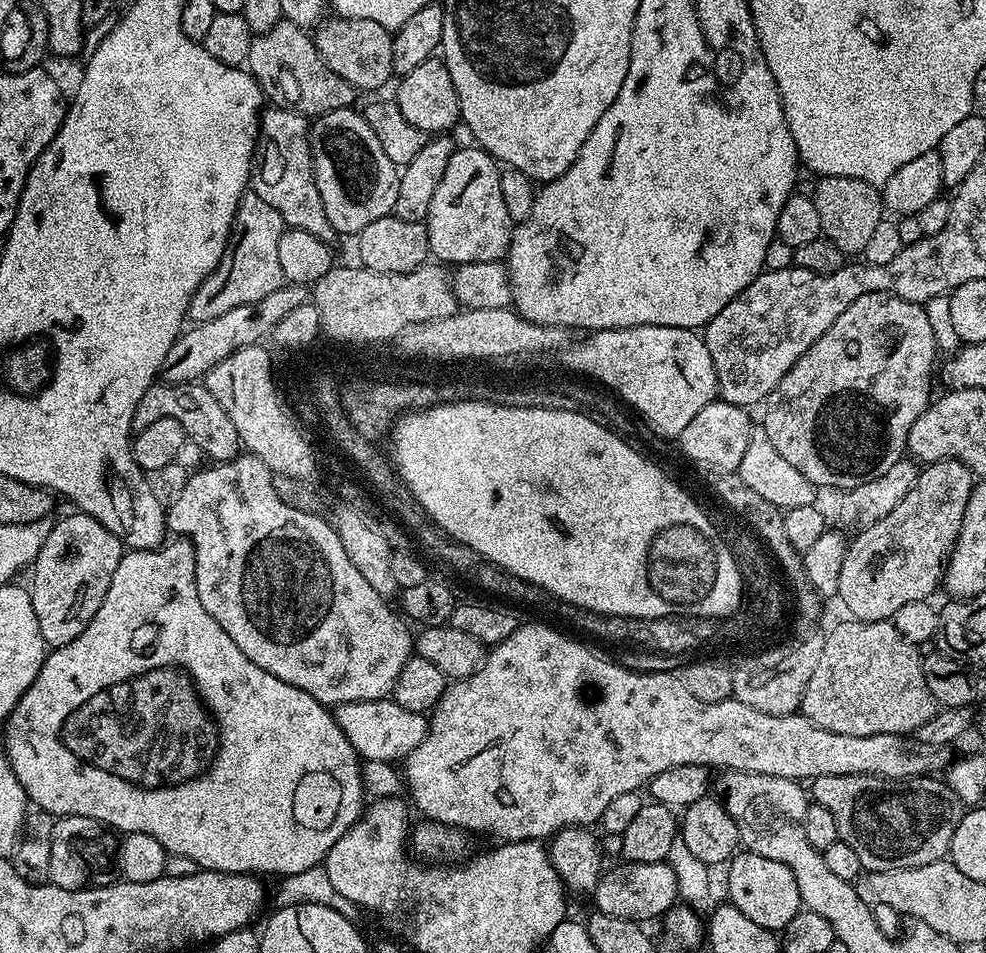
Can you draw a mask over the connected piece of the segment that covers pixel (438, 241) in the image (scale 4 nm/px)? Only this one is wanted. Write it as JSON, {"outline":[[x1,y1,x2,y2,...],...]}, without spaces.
{"outline":[[457,147,450,162,446,162,446,174,442,174,438,190,434,190,426,221,428,251,437,261,448,266,503,261,514,231,514,222,506,211,506,201,502,199,501,165,483,148,471,147]]}

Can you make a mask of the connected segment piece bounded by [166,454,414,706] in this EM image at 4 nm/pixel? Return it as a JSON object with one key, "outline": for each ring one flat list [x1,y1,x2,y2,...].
{"outline":[[241,454,235,460,226,460,223,462,213,463,212,468,205,472,196,472,184,484,184,489,177,494,166,508,166,524,169,529,172,528,177,532,177,537,187,538,194,549,194,577,198,586,198,598,202,598,202,606,234,638,234,646,254,662,262,670,274,674,274,678,282,678,290,686,310,694,313,698,325,706,335,706,345,704,346,702,358,702,359,700,382,700,392,695,394,682,398,682,398,674,402,674,402,666,406,666,408,657,414,652,414,636,402,619,401,613,391,607,389,601,382,599,378,590,374,590,366,583,366,578,350,562,346,554,346,546,338,538,335,527,328,524,322,517,316,516,315,511,304,511,296,509,294,506,282,502,274,490,272,481,273,473,266,465,260,461,257,456,251,454]]}

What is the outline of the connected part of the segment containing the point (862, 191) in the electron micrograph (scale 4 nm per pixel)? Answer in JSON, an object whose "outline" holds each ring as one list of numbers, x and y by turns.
{"outline":[[821,176,815,181,816,192,812,196,814,206,818,206,818,218,823,239,834,242,838,250,845,254,863,253,866,242,882,218,882,192,879,187,858,178,841,176]]}

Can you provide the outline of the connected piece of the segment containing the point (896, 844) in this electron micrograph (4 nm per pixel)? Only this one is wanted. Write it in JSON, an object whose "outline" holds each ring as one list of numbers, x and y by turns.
{"outline":[[819,776,811,781,810,796,815,803,826,806,826,810,834,814,840,839,854,849,854,854,858,854,864,872,913,868,926,866,949,855,954,830,958,829,959,820,966,811,954,790,950,790,943,779,936,779,940,778,913,776,911,780,890,780,883,784,874,782,871,776]]}

